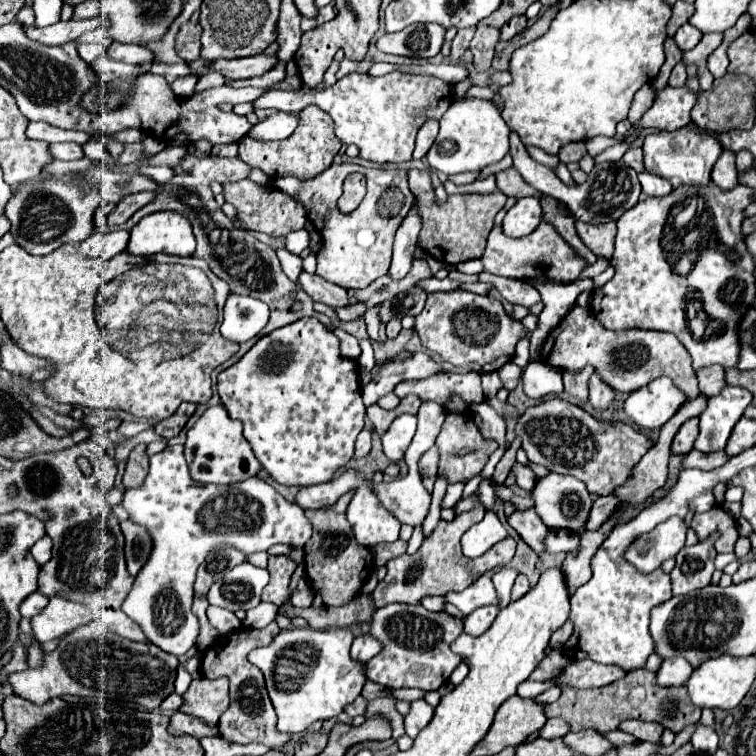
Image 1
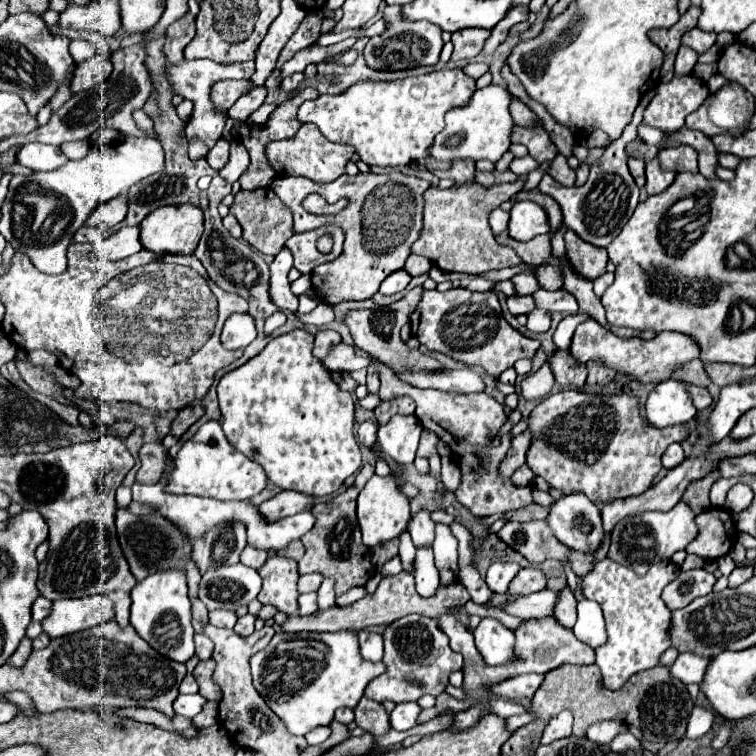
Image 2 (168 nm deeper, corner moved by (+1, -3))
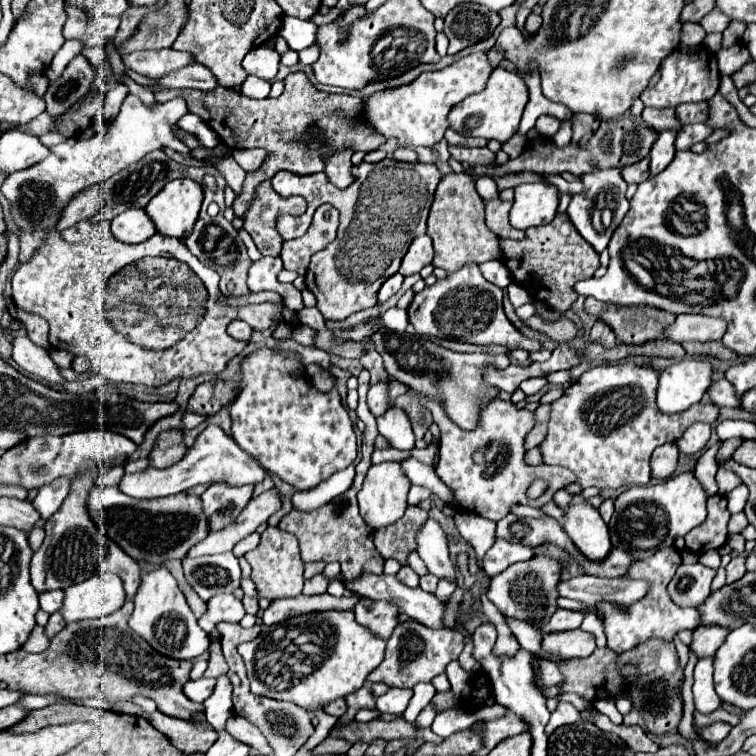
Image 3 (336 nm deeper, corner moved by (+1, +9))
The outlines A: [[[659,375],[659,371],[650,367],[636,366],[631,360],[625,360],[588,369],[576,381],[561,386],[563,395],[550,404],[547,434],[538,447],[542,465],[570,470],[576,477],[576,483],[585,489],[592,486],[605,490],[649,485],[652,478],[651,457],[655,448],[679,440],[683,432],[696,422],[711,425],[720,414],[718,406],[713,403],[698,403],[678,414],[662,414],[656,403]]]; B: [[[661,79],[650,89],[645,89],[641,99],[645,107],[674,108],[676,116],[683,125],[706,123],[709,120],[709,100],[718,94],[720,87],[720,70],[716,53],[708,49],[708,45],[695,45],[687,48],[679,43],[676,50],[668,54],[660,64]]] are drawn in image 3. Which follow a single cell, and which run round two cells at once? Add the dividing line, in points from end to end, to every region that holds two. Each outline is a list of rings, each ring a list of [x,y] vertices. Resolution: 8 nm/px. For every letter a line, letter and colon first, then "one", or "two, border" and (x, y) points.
A: one
B: two, border (707, 101), (684, 102), (675, 108)

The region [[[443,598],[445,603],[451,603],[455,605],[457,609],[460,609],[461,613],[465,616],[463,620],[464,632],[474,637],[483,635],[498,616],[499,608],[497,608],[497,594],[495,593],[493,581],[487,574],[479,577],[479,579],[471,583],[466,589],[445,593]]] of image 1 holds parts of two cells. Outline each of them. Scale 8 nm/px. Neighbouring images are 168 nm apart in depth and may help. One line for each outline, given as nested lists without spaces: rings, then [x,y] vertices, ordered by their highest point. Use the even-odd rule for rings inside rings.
[[[484,574],[469,587],[461,591],[449,591],[444,596],[445,603],[455,605],[463,615],[469,615],[482,606],[497,606],[497,594],[491,578]]]
[[[482,606],[474,609],[472,613],[464,617],[464,632],[474,637],[483,635],[495,621],[498,612],[497,606]]]

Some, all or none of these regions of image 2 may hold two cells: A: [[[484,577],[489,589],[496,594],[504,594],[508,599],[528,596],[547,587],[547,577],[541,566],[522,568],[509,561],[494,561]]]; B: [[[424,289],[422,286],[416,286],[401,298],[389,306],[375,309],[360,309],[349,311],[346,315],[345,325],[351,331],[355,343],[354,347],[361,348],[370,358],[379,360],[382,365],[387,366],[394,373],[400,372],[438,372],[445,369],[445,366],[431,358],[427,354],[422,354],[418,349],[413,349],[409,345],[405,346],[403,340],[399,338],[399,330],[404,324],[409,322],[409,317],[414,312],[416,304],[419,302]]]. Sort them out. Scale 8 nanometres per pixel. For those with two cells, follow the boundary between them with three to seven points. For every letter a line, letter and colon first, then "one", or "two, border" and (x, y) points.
A: two, border (522, 569), (510, 580), (505, 592)
B: one

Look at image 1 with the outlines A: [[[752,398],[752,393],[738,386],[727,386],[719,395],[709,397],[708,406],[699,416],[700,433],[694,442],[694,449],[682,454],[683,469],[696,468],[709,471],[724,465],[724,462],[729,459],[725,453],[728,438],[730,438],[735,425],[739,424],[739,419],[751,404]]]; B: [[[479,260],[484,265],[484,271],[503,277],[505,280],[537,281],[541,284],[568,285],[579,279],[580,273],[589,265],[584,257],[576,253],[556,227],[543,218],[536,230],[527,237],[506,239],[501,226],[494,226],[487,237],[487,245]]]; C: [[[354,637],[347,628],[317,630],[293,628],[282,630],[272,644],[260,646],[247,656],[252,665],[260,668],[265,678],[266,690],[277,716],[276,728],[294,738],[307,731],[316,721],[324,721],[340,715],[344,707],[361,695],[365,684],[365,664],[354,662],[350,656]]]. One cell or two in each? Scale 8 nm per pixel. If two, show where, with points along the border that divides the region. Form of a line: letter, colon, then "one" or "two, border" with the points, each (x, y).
A: two, border (694, 449), (703, 452), (724, 452)
B: one
C: one

